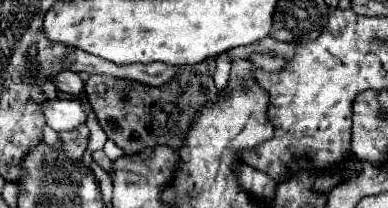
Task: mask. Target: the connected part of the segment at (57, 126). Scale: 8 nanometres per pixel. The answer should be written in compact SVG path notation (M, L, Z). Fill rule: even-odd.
M56 98L56 100L44 100L44 110L42 110L46 124L54 128L56 132L64 130L74 130L76 126L86 122L86 114L82 106L76 100L68 98Z

